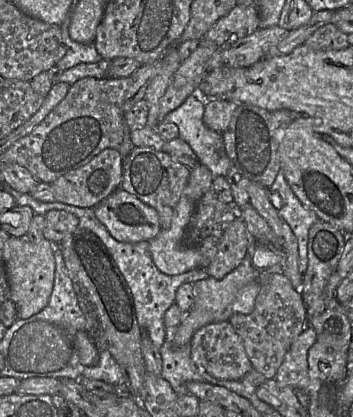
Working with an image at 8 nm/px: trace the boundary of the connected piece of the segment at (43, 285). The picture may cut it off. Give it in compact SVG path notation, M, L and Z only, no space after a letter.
M10 237L4 243L3 267L18 318L30 318L43 310L49 302L55 275L53 246L54 244L45 238L39 242L31 242L25 237Z

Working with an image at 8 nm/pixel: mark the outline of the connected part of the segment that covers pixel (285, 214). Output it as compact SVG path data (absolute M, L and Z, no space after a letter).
M279 170L270 191L279 193L281 207L277 209L281 218L289 225L298 244L299 271L305 273L308 264L307 242L308 232L312 224L318 219L316 214L306 208L296 197L288 185L284 172Z

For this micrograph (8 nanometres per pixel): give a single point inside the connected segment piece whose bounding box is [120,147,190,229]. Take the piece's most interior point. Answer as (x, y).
(152, 176)

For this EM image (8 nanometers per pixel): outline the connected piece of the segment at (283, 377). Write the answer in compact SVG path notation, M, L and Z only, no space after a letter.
M305 326L304 330L291 344L277 371L274 379L277 380L279 385L306 393L310 385L308 351L315 343L316 338L315 330L312 327Z

